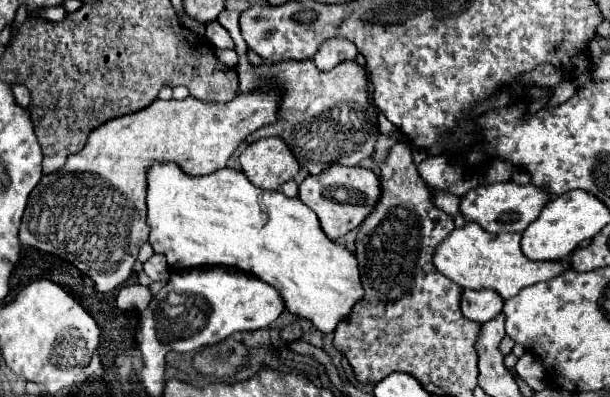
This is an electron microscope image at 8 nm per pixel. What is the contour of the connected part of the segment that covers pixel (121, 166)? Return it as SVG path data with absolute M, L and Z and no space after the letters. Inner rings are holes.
M277 89L237 95L233 101L225 105L197 101L195 97L187 97L183 101L157 99L141 113L123 115L119 119L103 123L101 127L89 133L87 143L81 151L69 155L67 163L59 171L43 175L39 185L31 191L19 231L21 243L25 247L35 247L39 251L57 255L73 263L77 269L81 269L85 275L93 279L93 283L101 293L119 287L131 275L133 263L137 261L137 251L141 243L145 243L149 237L145 171L155 161L177 163L179 169L191 177L201 177L217 169L223 169L227 165L227 159L235 153L239 143L245 141L249 133L275 121L277 101L279 101Z

